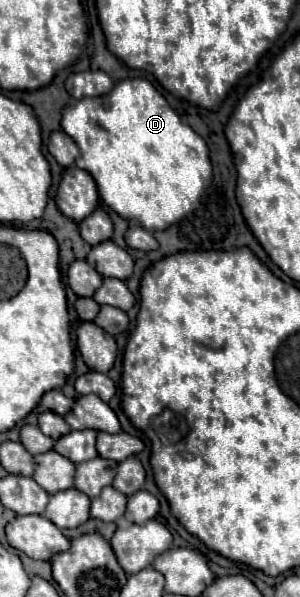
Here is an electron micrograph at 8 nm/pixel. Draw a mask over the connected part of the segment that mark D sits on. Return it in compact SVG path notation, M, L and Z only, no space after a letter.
M134 77L118 81L106 97L84 97L76 107L66 107L62 111L62 129L80 147L76 165L94 177L102 201L122 217L136 219L144 229L166 229L174 221L180 221L198 205L200 195L210 185L212 165L204 139L190 125L182 123L148 79Z

